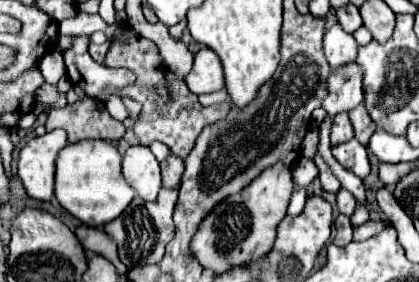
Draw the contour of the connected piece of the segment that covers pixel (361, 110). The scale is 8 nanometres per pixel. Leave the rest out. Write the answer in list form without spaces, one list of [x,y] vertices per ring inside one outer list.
[[[364,102],[360,106],[356,106],[354,110],[350,110],[350,120],[352,120],[352,126],[354,126],[354,138],[358,138],[360,144],[366,146],[370,136],[376,130],[376,126],[374,126],[374,120],[366,114]]]

